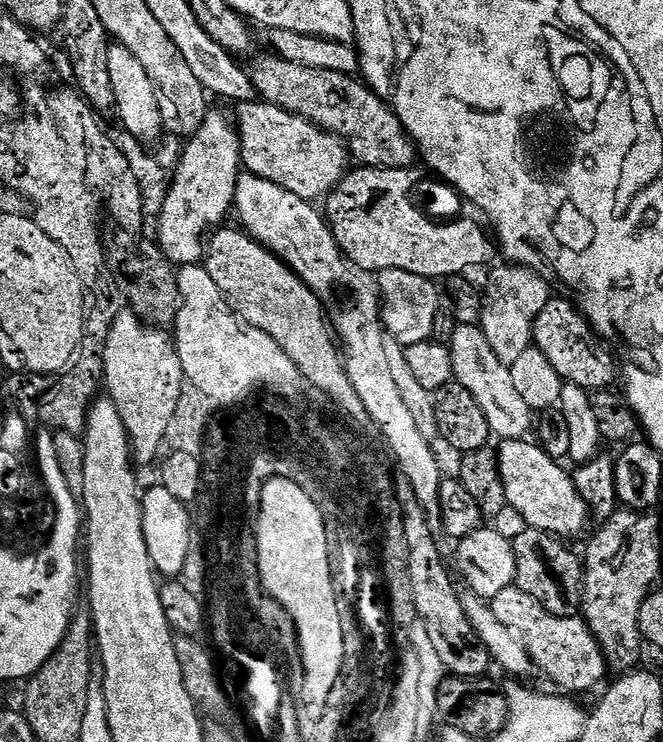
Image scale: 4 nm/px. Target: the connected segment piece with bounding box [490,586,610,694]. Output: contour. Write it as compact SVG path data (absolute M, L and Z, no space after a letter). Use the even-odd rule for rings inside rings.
M514 586L502 590L502 594L490 601L490 605L498 622L513 632L528 652L533 665L541 668L560 687L557 689L561 693L588 692L591 688L599 689L605 683L604 675L609 675L610 669L604 659L604 651L588 628L588 623L579 615L550 614L538 598L530 598L530 594Z

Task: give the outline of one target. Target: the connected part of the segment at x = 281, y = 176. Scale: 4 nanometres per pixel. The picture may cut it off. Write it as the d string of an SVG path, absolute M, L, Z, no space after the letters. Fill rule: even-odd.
M253 102L242 104L235 109L234 120L240 134L240 158L243 167L258 178L266 178L274 182L274 186L282 186L282 190L290 190L290 194L298 194L298 198L316 202L327 197L335 188L345 172L350 168L350 153L344 147L344 141L334 134L316 127L306 118L298 114L290 114L273 104Z

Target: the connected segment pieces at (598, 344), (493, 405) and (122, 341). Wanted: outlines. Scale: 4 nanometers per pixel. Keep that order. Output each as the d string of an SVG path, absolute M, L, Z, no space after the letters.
M549 299L548 305L536 319L534 347L546 354L550 366L554 366L554 370L558 370L560 377L567 383L589 390L611 389L616 380L616 360L611 350L604 345L607 343L602 342L601 337L592 329L592 323L569 300Z
M479 324L459 325L457 332L450 339L452 350L452 374L454 380L470 390L477 399L493 437L501 441L525 439L534 428L534 413L526 404L522 394L514 387L514 378L510 378L510 367L498 362L498 354L490 350L490 342L486 342L486 334Z
M120 310L117 311L116 320L110 326L108 337L102 341L102 384L105 389L108 387L107 399L112 400L120 415L125 434L132 444L132 455L137 465L148 464L156 455L157 457L161 455L165 447L166 428L174 410L177 409L179 388L186 379L173 337L164 335L168 334L153 328L151 324L145 324L130 310Z

